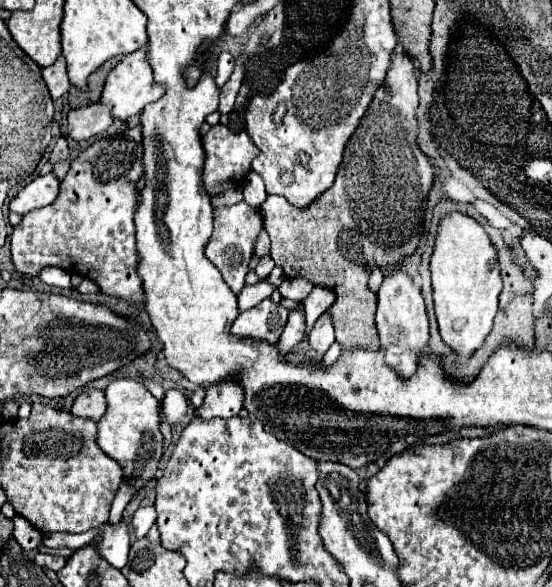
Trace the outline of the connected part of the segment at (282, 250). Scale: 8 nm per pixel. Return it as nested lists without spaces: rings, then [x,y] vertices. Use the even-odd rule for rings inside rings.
[[[401,46],[393,50],[391,66],[387,70],[385,82],[375,92],[367,112],[361,118],[359,128],[353,132],[345,146],[343,164],[339,164],[339,172],[335,184],[311,204],[311,208],[297,210],[293,208],[283,196],[267,196],[261,204],[263,210],[263,226],[271,238],[271,258],[275,266],[283,270],[287,278],[307,278],[315,286],[331,290],[337,300],[327,310],[333,316],[335,336],[341,344],[343,352],[353,348],[379,348],[379,336],[375,325],[377,310],[377,296],[373,293],[367,280],[373,266],[377,268],[395,268],[399,262],[413,254],[417,242],[421,238],[427,194],[433,182],[433,166],[431,160],[419,150],[415,136],[417,136],[417,76],[413,60]]]

